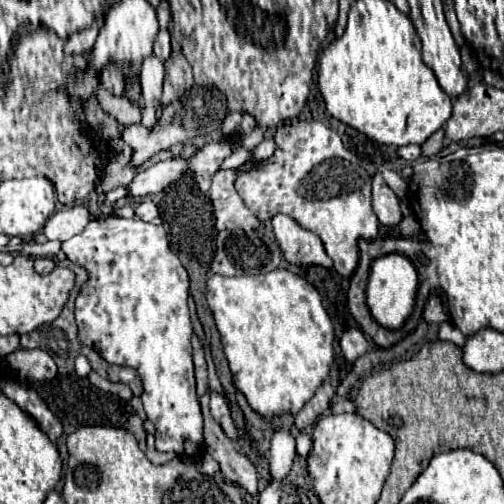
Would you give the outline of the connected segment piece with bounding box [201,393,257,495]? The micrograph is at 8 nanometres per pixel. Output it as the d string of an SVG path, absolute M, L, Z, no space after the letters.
M209 393L201 397L201 411L205 419L205 451L219 461L223 475L245 489L247 493L257 493L257 471L253 463L237 449L237 443L233 443L221 429L221 425L211 417L209 413Z

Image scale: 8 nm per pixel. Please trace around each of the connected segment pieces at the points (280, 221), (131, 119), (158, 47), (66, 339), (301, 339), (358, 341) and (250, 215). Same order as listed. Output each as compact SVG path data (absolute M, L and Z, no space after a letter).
M275 215L271 219L275 239L283 251L283 257L291 265L321 265L325 269L333 267L333 261L327 257L321 239L297 225L289 215Z
M103 83L97 85L97 93L95 93L99 107L109 113L111 117L115 117L121 125L131 125L131 123L140 123L141 115L139 105L137 103L129 103L127 97L115 97L113 93L109 93Z
M159 31L157 41L155 41L155 55L159 59L167 59L171 51L171 43L169 43L169 31Z
M63 257L63 259L59 259L59 265L61 265L61 267L69 267L69 269L73 269L76 275L75 287L70 293L65 309L63 309L63 311L61 311L61 315L59 315L55 321L51 321L49 325L41 325L41 327L33 329L31 333L21 335L21 347L23 347L23 349L35 349L35 347L37 347L37 349L45 349L45 351L49 351L49 353L53 355L53 359L55 359L57 367L59 367L59 373L71 373L71 371L73 371L75 357L83 353L83 355L87 355L87 357L89 357L93 371L97 371L97 373L99 373L99 375L103 375L103 377L109 377L109 375L111 375L111 365L109 365L101 355L97 355L91 347L83 345L83 343L79 341L79 337L77 337L77 325L75 325L74 317L75 299L89 275L85 269L77 265L73 265L73 263L71 263L69 259L65 259L65 257Z
M279 267L265 275L211 275L207 279L205 297L209 309L215 315L223 351L233 373L233 383L239 391L243 391L251 409L267 421L277 415L299 413L327 379L335 359L333 323L321 305L321 295L317 293L317 289L303 277Z
M361 329L345 331L339 345L341 345L341 353L347 361L355 361L355 359L365 355L370 347L369 341L365 339Z
M217 171L213 177L213 185L209 191L209 197L213 201L215 227L221 229L255 229L259 225L259 219L251 209L245 207L243 199L237 195L233 183L235 183L237 171Z

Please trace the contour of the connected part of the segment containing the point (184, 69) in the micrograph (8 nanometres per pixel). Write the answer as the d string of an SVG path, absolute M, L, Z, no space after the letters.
M171 53L171 57L165 61L165 85L161 95L161 106L171 103L173 99L179 99L185 89L191 89L193 85L193 73L191 65L181 53Z

